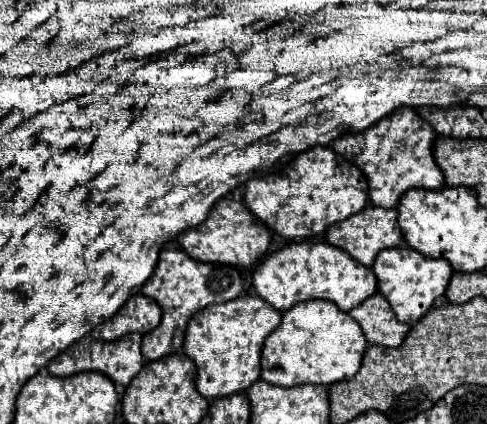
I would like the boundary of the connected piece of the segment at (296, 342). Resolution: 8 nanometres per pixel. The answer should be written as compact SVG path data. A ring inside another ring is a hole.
M306 300L282 314L282 324L266 338L262 350L262 380L274 386L324 384L352 378L360 370L360 360L368 340L356 320L330 300Z

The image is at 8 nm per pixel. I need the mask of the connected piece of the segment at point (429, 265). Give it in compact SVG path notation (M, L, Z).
M406 244L382 250L376 256L372 270L378 278L378 292L390 302L396 318L406 324L416 324L432 308L434 300L446 292L454 274L452 266L446 260L426 258Z

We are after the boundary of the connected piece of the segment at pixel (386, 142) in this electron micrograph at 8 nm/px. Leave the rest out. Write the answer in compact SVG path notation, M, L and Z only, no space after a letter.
M402 106L364 132L348 132L336 138L332 148L364 172L368 180L368 196L374 206L396 208L404 192L410 188L436 190L444 186L444 174L440 172L432 152L436 138L436 130L426 120L420 120L420 114L414 108Z

